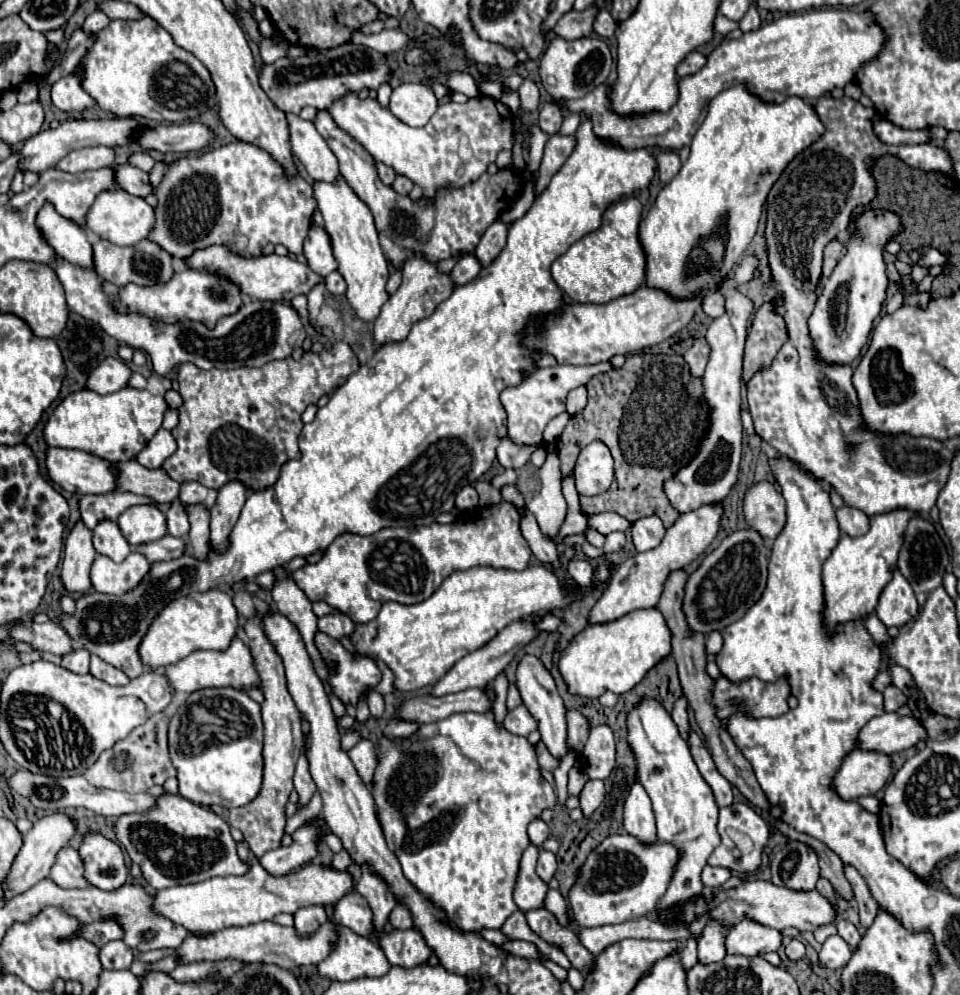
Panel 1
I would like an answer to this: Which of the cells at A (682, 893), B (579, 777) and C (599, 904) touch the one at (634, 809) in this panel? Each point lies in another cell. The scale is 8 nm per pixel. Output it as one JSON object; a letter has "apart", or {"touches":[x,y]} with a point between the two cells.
{"A":{"touches":[651,804]},"B":"apart","C":{"touches":[639,839]}}

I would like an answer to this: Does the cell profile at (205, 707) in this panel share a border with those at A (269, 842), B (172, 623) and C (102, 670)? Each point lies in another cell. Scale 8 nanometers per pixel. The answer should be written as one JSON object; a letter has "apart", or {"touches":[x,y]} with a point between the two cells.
{"A":{"touches":[262,763]},"B":"apart","C":"apart"}

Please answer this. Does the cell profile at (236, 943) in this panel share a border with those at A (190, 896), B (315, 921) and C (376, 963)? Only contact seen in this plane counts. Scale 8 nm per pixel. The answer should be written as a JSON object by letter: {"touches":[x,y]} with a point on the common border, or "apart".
{"A":{"touches":[242,926]},"B":{"touches":[307,935]},"C":{"touches":[333,946]}}

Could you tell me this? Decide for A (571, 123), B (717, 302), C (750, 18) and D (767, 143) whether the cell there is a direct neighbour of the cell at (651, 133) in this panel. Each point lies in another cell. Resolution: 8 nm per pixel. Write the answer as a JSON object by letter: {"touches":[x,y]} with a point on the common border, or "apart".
{"A":{"touches":[564,116]},"B":"apart","C":{"touches":[755,29]},"D":{"touches":[751,94]}}

